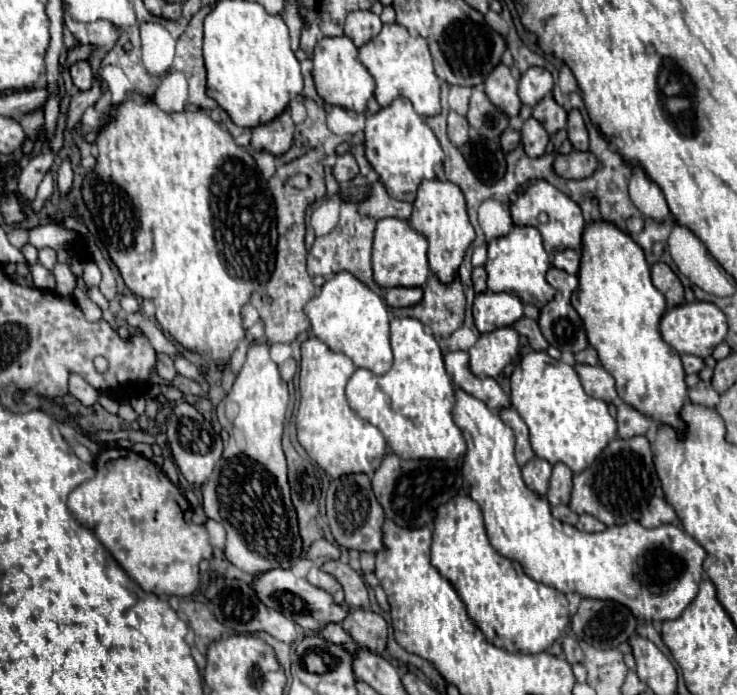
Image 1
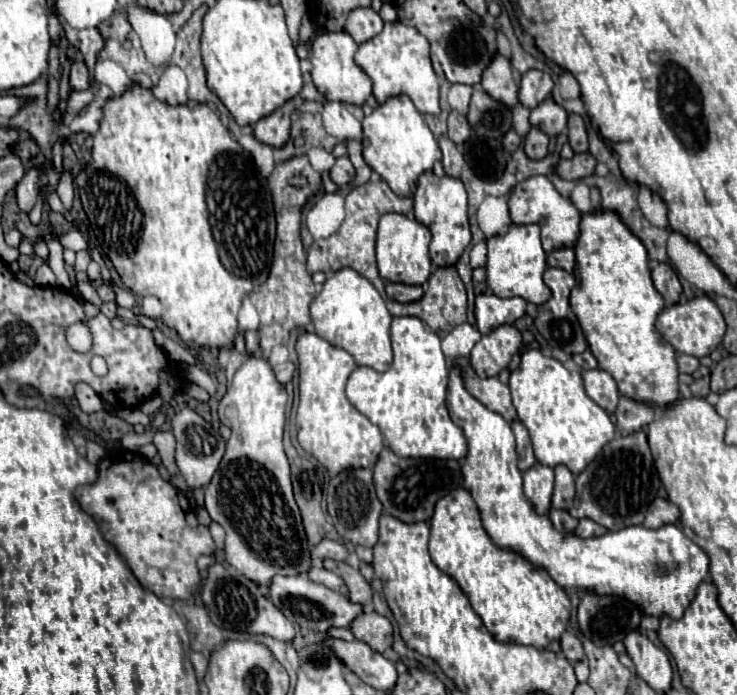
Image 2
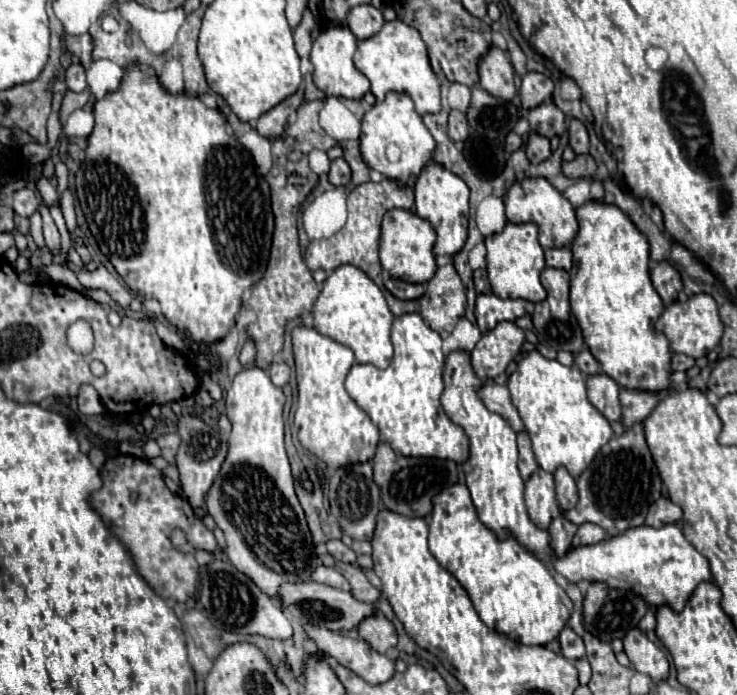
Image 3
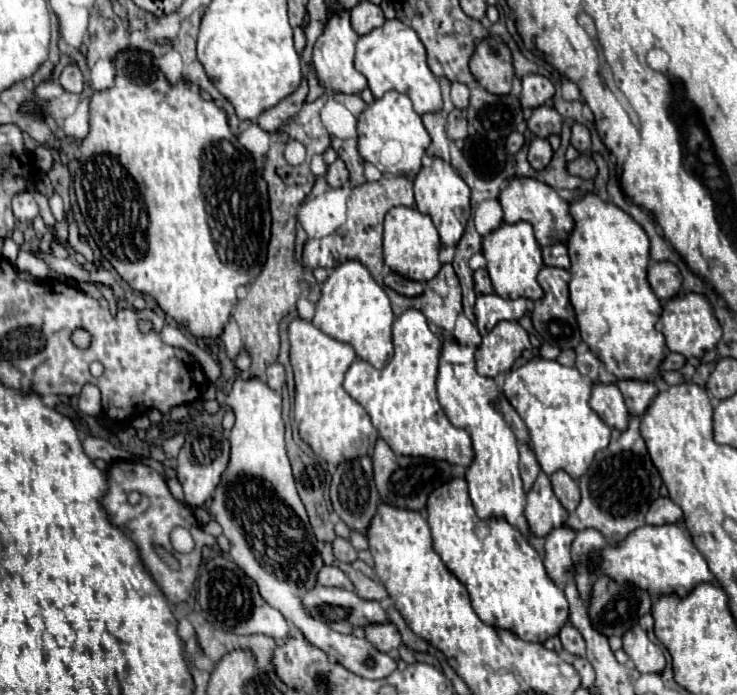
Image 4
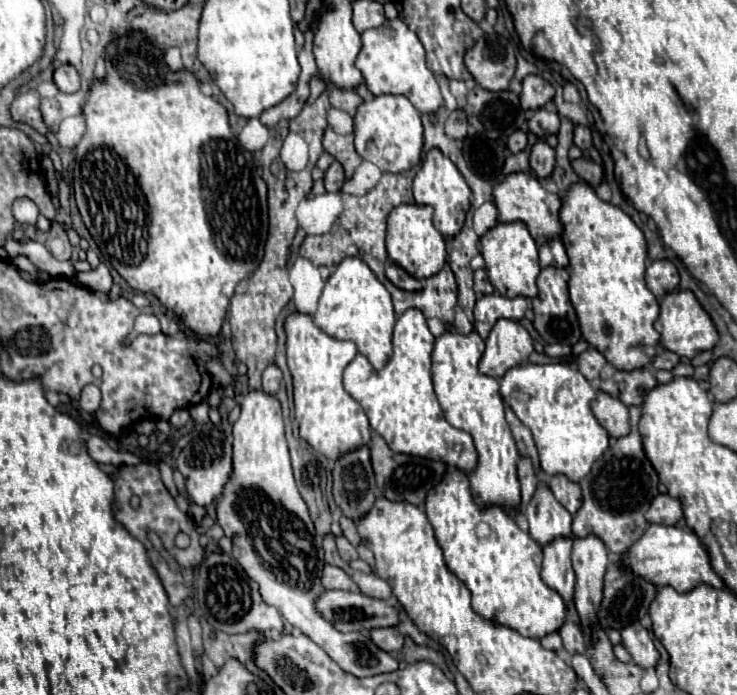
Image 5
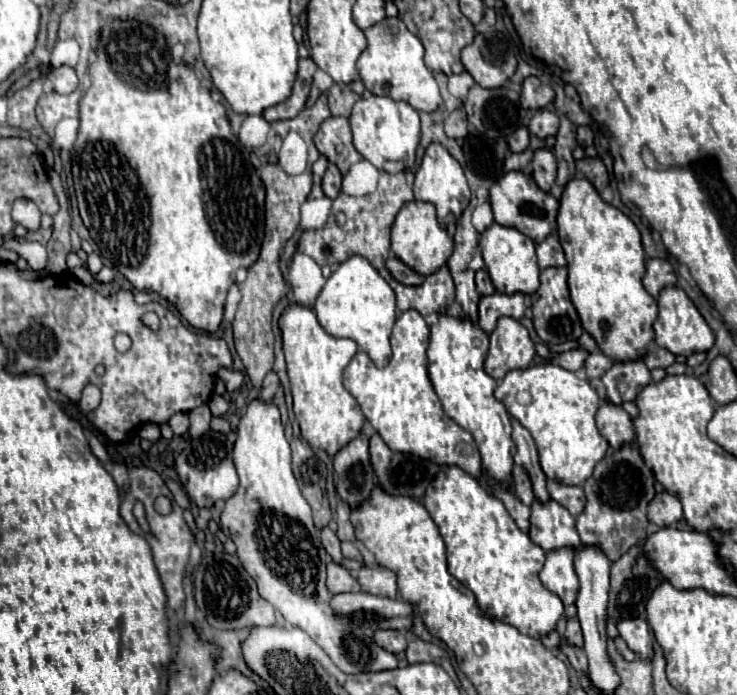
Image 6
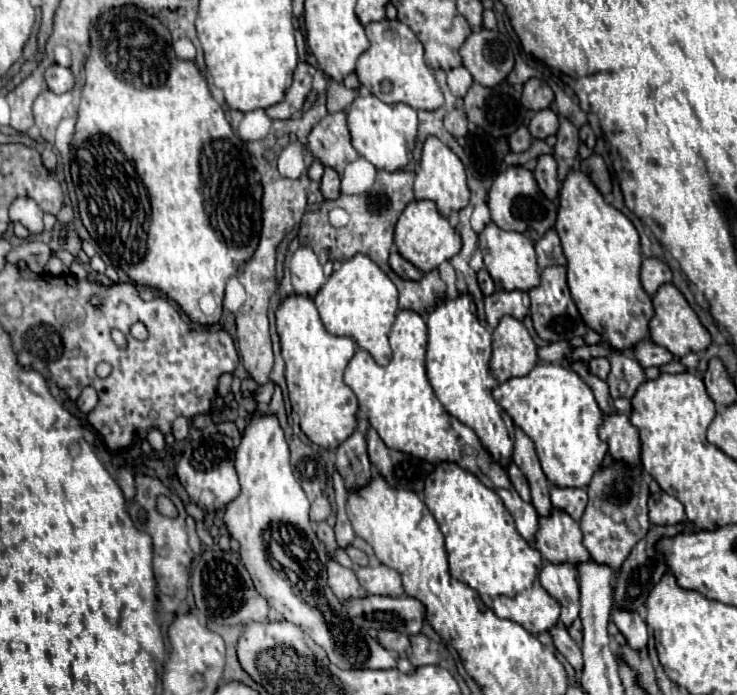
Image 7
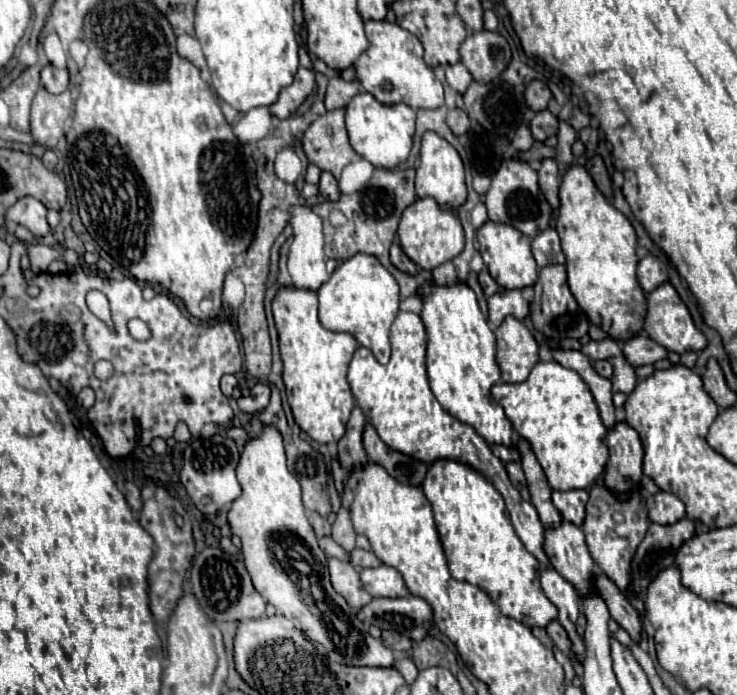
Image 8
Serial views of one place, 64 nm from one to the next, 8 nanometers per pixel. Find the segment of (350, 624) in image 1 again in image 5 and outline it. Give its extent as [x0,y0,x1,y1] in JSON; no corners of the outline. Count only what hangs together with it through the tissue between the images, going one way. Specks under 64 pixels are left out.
[370,628,404,652]

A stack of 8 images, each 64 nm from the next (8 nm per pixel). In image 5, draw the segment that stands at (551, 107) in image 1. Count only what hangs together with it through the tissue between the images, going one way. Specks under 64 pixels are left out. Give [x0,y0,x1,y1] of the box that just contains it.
[528,108,560,138]

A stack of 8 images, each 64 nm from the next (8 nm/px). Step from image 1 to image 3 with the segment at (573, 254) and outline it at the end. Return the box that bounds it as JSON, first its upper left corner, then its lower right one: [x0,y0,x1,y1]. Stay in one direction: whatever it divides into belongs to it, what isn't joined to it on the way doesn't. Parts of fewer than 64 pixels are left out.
[546,248,572,270]

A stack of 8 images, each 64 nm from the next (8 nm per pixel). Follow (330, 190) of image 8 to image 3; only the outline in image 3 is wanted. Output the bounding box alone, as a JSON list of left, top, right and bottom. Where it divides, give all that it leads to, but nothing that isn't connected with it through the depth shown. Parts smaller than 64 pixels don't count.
[328,158,350,186]

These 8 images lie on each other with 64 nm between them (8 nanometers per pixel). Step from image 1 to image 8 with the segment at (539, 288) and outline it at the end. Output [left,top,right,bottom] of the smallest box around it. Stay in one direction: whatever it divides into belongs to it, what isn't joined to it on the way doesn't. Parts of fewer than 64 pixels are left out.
[476,220,538,288]

